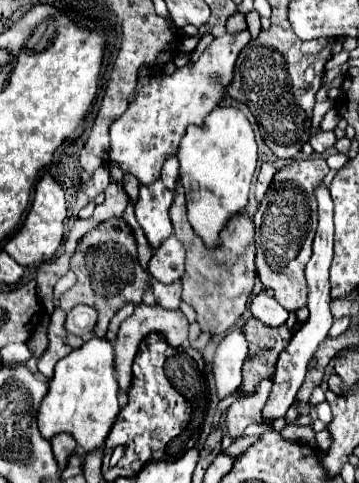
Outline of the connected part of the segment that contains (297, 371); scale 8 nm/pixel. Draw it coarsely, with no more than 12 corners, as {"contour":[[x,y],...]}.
{"contour":[[317,187],[319,227],[305,277],[309,319],[279,353],[263,419],[291,407],[327,337],[333,201]]}

